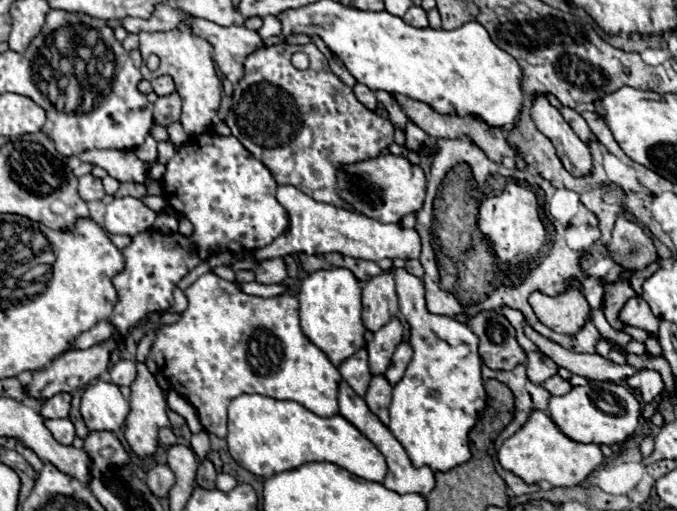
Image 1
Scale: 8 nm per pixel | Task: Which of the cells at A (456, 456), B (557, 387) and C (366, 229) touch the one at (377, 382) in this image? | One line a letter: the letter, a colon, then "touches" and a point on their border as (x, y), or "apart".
A: touches (389, 405)
B: apart
C: apart

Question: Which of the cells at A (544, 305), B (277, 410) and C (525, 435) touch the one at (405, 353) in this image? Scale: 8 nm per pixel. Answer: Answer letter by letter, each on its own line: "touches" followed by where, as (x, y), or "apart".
A: apart
B: apart
C: apart

